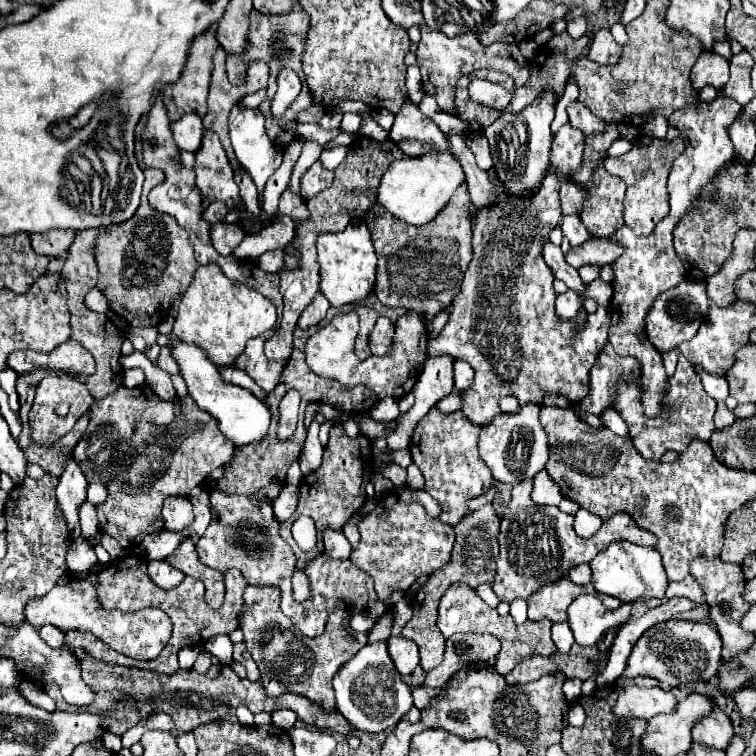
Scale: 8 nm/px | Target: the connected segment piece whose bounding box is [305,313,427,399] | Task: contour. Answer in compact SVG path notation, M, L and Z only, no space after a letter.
M355 313L337 315L323 329L319 329L313 337L309 337L309 341L305 345L309 369L319 377L335 379L347 387L365 385L377 395L377 399L385 399L385 397L399 399L399 397L407 395L411 391L411 387L415 385L415 381L419 377L421 361L425 359L427 329L425 329L423 319L417 313L405 313L403 317L399 317L395 323L395 335L393 335L393 343L391 343L389 353L383 357L371 355L365 361L359 361L355 357L355 349L353 349L355 339L347 339L347 327L355 325L353 319L357 319Z

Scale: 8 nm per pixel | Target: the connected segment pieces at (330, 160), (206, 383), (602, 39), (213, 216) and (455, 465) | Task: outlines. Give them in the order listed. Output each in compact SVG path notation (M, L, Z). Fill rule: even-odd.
M331 147L331 149L325 149L321 153L321 163L327 167L327 169L335 169L347 155L347 147Z
M177 343L171 347L171 357L175 359L179 373L187 383L187 395L201 409L205 409L219 421L219 429L225 437L229 437L235 445L249 445L253 441L263 439L263 435L267 433L267 427L271 423L271 415L269 415L267 405L261 399L253 397L253 393L249 393L243 387L223 381L219 369L213 365L213 361L207 357L207 353L197 345Z
M599 29L587 51L587 57L603 65L615 65L621 57L621 45L615 43L609 29Z
M211 203L209 207L207 207L207 211L203 213L203 217L205 217L205 221L209 221L209 223L217 223L217 221L221 221L221 217L225 217L229 211L225 209L225 205L223 203Z
M435 407L413 429L409 451L415 457L415 465L423 473L425 491L437 499L443 509L439 519L447 525L457 525L465 517L465 503L487 493L495 481L489 467L477 453L479 431L481 427L473 425L461 411L445 415Z

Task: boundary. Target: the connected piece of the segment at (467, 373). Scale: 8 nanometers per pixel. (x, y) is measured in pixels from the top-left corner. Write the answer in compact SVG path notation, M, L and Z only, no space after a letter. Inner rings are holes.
M455 361L455 389L465 391L473 383L473 369L467 361Z

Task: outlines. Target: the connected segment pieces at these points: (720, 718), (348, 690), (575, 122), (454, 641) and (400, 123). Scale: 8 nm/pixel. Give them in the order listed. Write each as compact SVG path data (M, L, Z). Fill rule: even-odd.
M717 709L715 713L709 713L709 717L697 721L697 725L693 725L691 729L691 737L695 743L715 747L715 749L727 749L733 733L735 731L731 719Z
M387 641L369 643L355 657L351 657L351 661L335 673L333 689L339 713L351 723L353 729L365 733L379 733L397 725L413 707L411 689L397 673L387 651Z
M579 101L569 103L567 113L569 113L569 123L583 135L595 135L605 129L605 123L597 115L593 115L585 105L579 105Z
M469 633L469 635L453 635L447 639L447 647L445 647L445 659L441 665L437 665L435 669L425 673L423 685L425 687L443 687L447 683L449 675L455 675L457 671L461 671L463 667L467 667L471 661L487 661L493 663L497 653L499 653L501 645L493 635L477 635L477 633Z
M407 101L397 113L389 137L393 141L415 139L419 143L433 145L435 151L445 151L445 133L429 117L425 117L411 101Z

